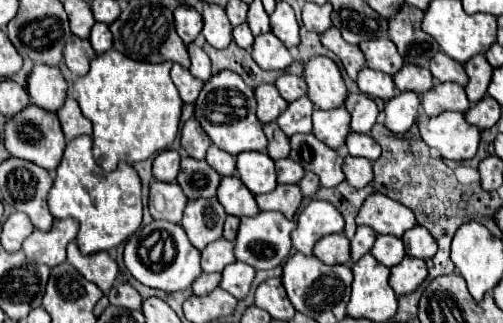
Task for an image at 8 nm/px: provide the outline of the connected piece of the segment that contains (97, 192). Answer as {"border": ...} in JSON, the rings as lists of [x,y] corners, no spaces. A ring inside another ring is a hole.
{"border":[[[93,132],[91,135],[88,135],[91,137],[87,137],[87,135],[81,135],[81,137],[77,137],[77,139],[73,139],[73,141],[69,141],[67,143],[67,149],[65,149],[65,155],[63,155],[63,161],[61,161],[61,165],[57,167],[57,171],[55,171],[55,183],[53,183],[53,187],[51,187],[51,191],[49,191],[49,211],[51,211],[51,215],[55,217],[55,219],[77,219],[79,221],[79,235],[77,235],[77,245],[79,245],[79,251],[83,253],[83,255],[91,255],[91,253],[97,253],[97,251],[109,251],[109,249],[113,249],[113,247],[117,247],[119,243],[123,243],[123,241],[127,241],[139,227],[141,227],[141,179],[139,179],[139,175],[137,175],[137,171],[129,165],[129,163],[119,163],[119,169],[117,171],[113,171],[113,173],[110,173],[112,171],[103,171],[99,165],[97,165],[97,159],[93,159],[93,156],[95,158],[95,153],[93,153],[93,147],[92,147],[92,153],[91,153],[91,145],[93,145]]]}

